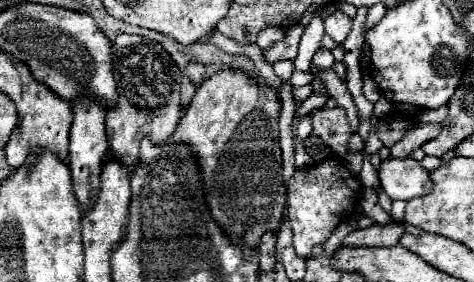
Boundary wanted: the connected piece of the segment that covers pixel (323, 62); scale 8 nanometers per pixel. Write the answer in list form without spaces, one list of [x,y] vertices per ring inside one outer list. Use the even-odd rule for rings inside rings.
[[[319,48],[319,50],[315,52],[315,56],[313,56],[311,64],[313,64],[313,66],[319,70],[319,72],[323,72],[323,70],[329,70],[329,68],[333,68],[333,64],[335,64],[335,58],[333,58],[331,50],[327,50],[327,48]]]

